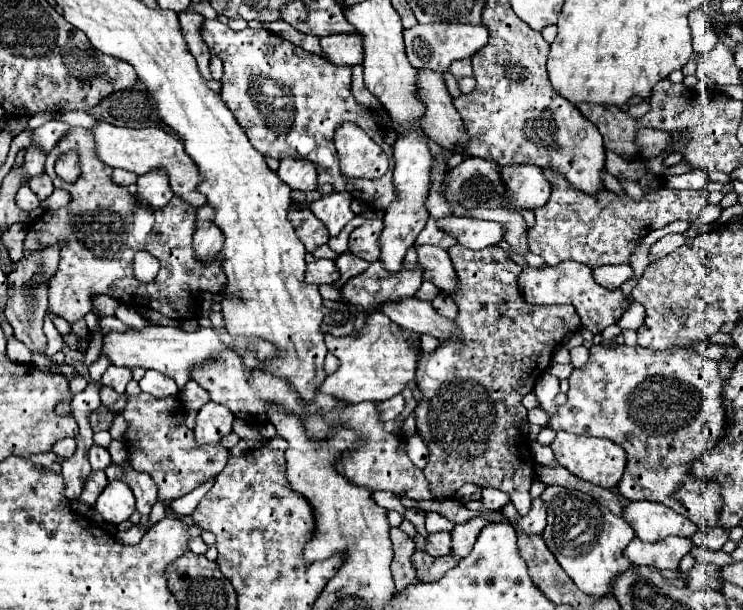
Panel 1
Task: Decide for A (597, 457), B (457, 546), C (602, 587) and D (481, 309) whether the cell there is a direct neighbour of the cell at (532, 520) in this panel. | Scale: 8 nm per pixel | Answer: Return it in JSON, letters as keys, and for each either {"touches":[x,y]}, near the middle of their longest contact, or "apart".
{"A":"apart","B":"apart","C":{"touches":[546,514]},"D":{"touches":[528,510]}}

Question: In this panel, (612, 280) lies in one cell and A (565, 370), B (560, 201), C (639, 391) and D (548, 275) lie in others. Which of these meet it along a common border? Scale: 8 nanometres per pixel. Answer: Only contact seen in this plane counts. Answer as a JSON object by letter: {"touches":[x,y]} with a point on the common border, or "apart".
{"A":"apart","B":{"touches":[610,264]},"C":"apart","D":{"touches":[600,284]}}

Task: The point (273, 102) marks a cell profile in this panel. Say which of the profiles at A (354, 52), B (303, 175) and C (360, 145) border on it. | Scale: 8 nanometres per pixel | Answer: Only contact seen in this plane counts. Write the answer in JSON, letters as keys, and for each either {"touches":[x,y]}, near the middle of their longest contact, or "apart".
{"A":{"touches":[335,63]},"B":{"touches":[306,159]},"C":{"touches":[370,139]}}

